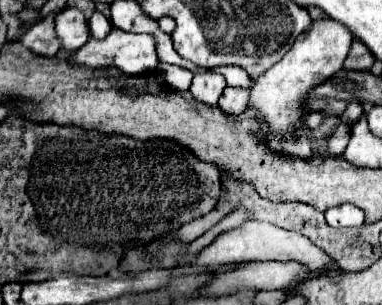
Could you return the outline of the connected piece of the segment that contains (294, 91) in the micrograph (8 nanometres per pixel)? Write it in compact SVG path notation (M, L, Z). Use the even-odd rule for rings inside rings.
M331 18L315 20L309 30L297 36L295 44L283 56L283 60L271 66L253 84L249 94L249 106L257 108L265 118L265 122L269 124L271 132L267 134L267 142L275 152L283 152L289 156L303 156L303 158L313 156L311 140L309 140L311 130L307 130L303 124L303 116L307 112L301 110L301 106L305 96L315 86L319 86L321 82L325 82L327 78L331 78L335 72L343 68L351 42L353 42L353 34L343 24L337 24L337 20Z

